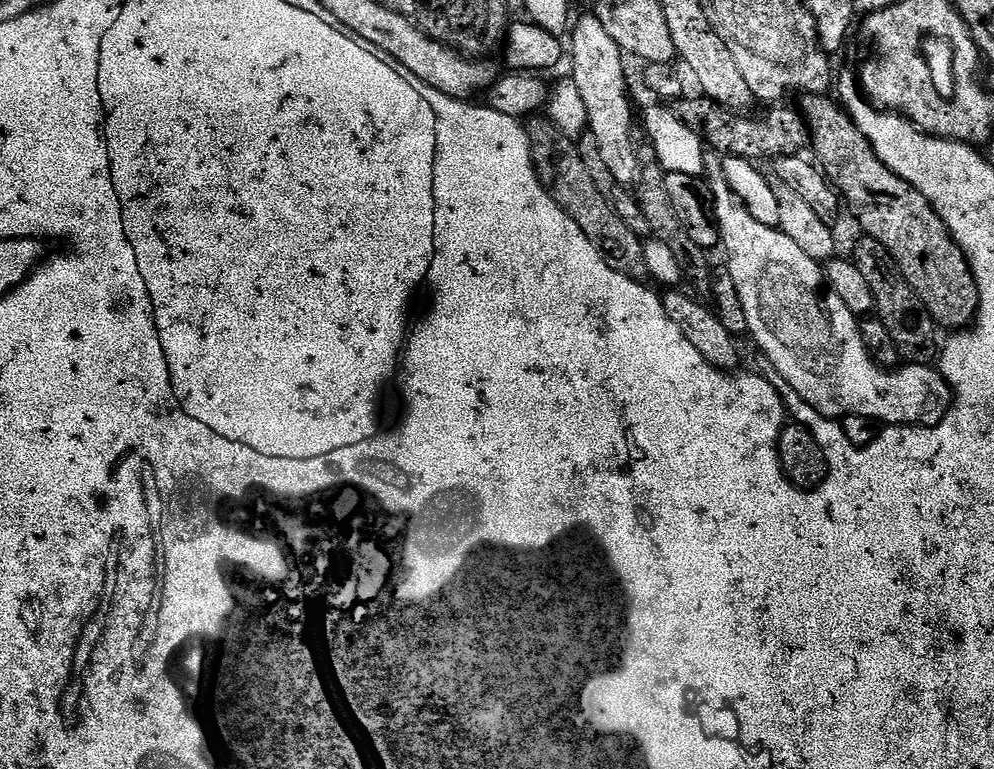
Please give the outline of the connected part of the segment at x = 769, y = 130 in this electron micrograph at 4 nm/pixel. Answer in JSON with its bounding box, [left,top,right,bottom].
[674,98,809,162]

